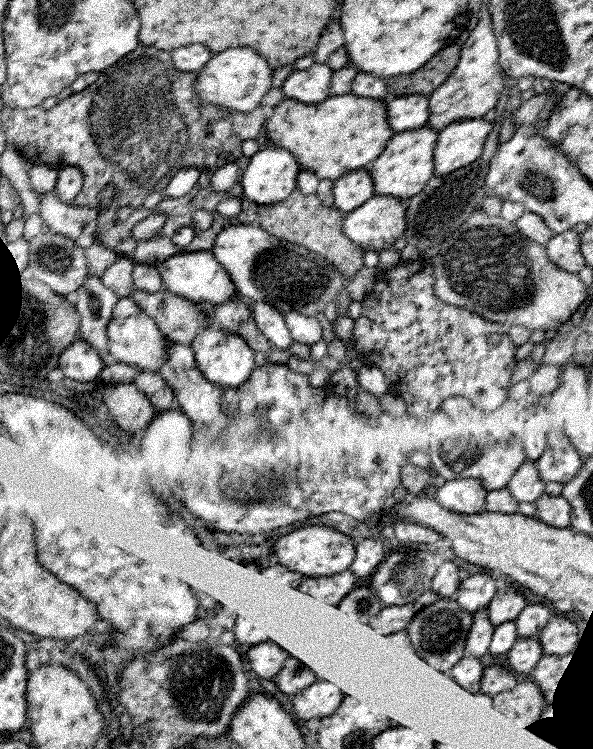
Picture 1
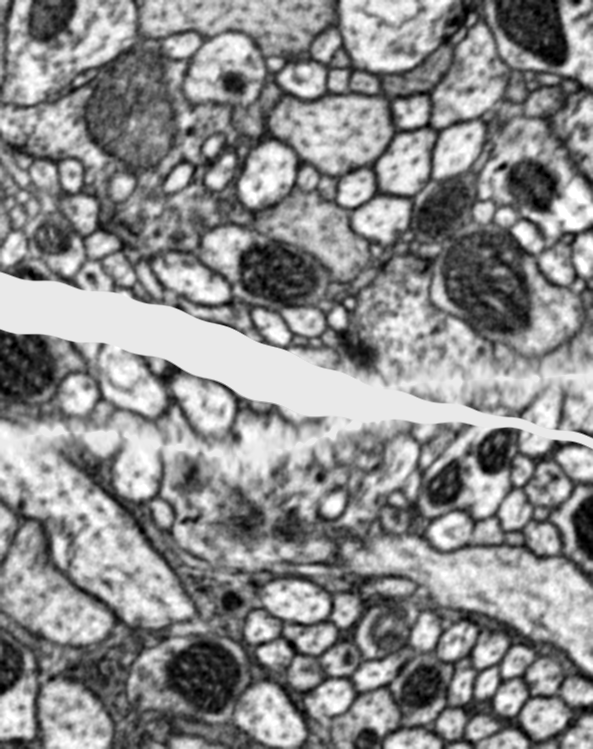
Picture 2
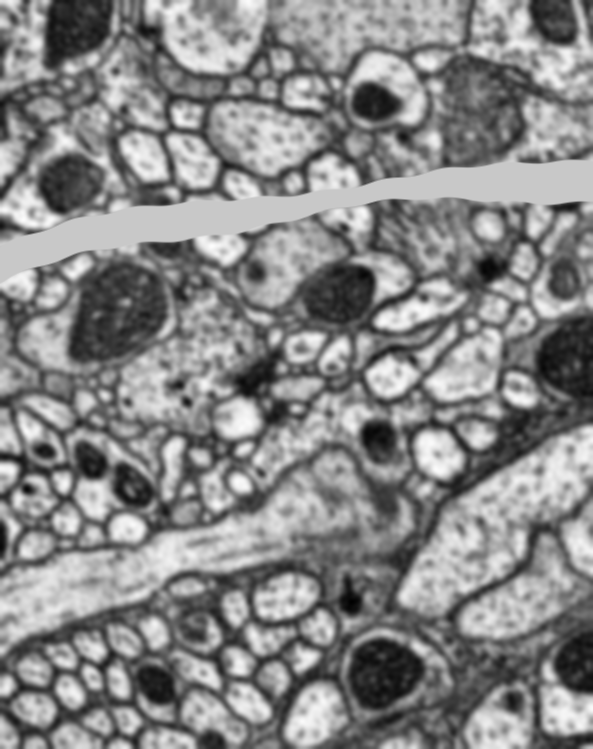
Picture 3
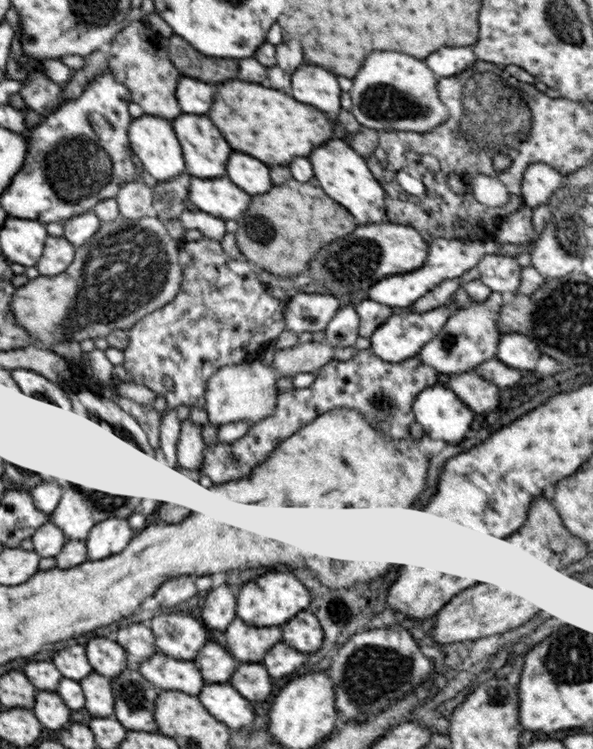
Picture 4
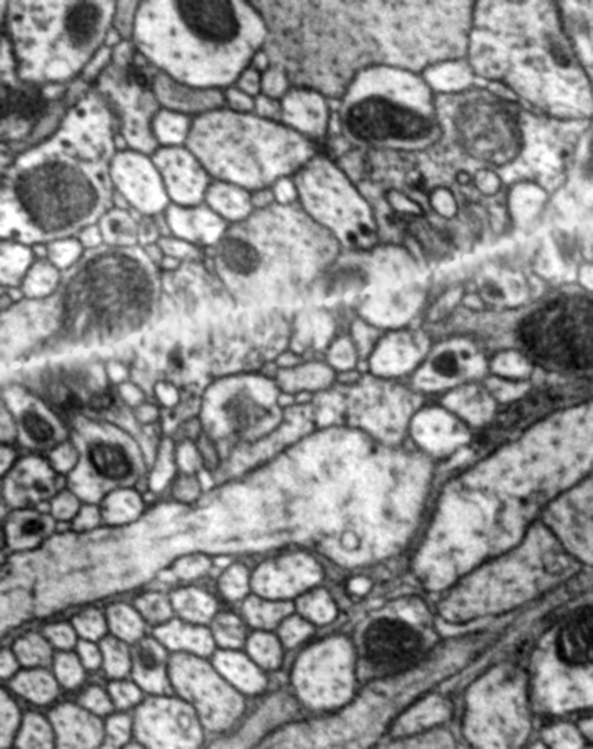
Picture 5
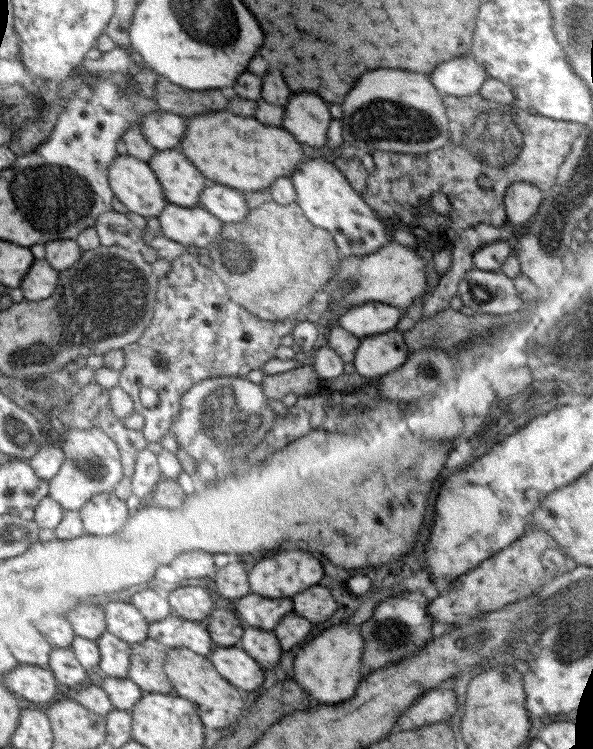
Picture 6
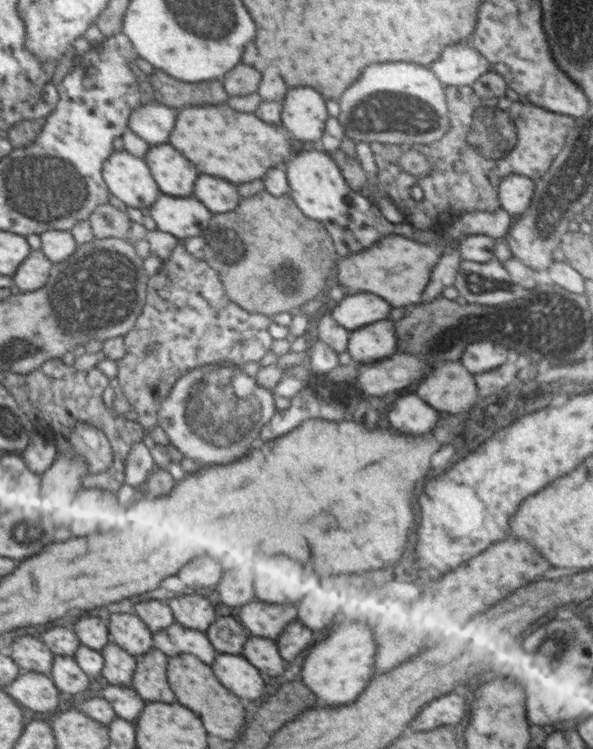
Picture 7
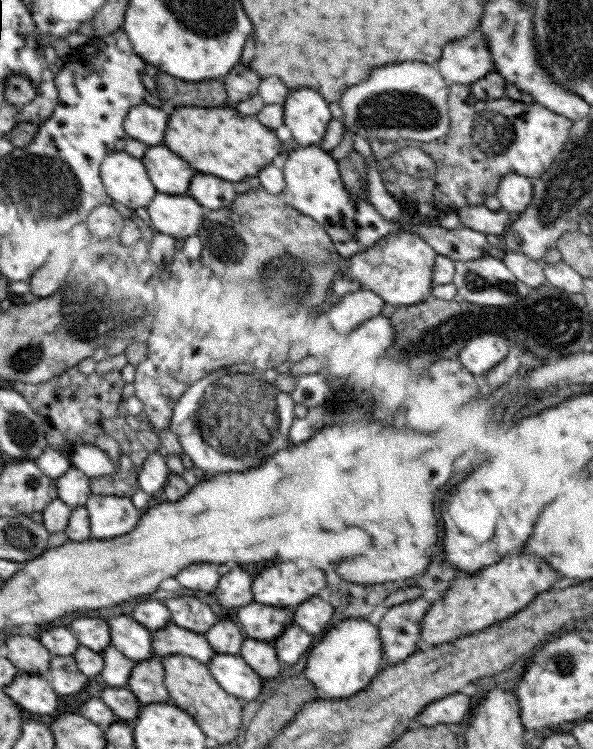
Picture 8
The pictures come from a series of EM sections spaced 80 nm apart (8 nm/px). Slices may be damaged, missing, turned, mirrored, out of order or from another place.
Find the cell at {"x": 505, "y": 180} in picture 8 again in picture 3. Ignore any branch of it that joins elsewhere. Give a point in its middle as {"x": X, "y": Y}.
{"x": 539, "y": 217}

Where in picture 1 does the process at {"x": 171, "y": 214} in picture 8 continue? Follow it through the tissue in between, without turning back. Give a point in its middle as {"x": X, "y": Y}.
{"x": 377, "y": 226}

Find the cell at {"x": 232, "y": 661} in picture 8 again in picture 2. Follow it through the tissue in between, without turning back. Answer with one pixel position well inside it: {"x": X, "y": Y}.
{"x": 331, "y": 699}

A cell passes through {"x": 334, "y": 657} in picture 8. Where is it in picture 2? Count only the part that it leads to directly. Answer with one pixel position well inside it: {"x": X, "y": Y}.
{"x": 264, "y": 713}

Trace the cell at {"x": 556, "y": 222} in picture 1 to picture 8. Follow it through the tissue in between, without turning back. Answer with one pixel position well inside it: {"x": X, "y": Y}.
{"x": 54, "y": 183}

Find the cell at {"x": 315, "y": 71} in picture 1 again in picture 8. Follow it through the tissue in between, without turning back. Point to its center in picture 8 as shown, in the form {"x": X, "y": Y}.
{"x": 307, "y": 116}

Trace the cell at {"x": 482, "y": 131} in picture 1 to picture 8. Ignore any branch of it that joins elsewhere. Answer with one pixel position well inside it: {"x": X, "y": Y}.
{"x": 124, "y": 178}

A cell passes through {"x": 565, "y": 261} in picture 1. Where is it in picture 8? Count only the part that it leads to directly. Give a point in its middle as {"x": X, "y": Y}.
{"x": 47, "y": 280}

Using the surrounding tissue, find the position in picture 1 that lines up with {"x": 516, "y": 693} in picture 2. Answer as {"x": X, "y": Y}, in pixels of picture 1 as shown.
{"x": 533, "y": 650}

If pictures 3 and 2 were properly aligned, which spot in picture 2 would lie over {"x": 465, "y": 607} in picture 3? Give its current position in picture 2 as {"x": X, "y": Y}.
{"x": 116, "y": 612}

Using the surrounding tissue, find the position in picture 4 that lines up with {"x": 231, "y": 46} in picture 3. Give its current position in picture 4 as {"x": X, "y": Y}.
{"x": 242, "y": 28}

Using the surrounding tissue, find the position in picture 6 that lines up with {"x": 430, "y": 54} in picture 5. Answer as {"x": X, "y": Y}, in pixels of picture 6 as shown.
{"x": 430, "y": 56}

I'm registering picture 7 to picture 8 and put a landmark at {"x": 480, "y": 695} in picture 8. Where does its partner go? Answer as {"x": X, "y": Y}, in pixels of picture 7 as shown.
{"x": 481, "y": 694}

